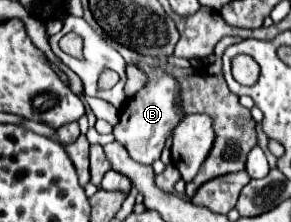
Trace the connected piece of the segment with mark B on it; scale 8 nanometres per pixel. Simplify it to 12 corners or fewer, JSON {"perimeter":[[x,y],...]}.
{"perimeter":[[154,65],[120,109],[114,137],[134,161],[160,159],[182,119],[178,83]]}

